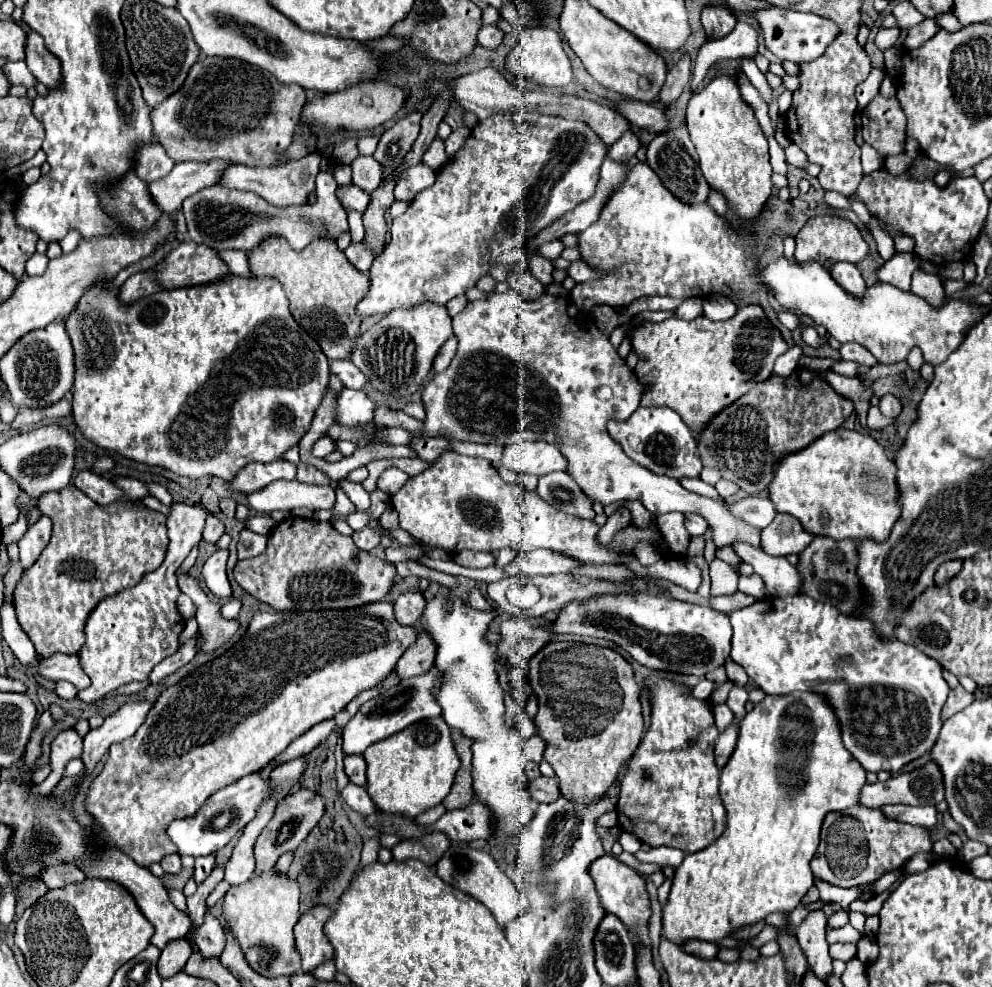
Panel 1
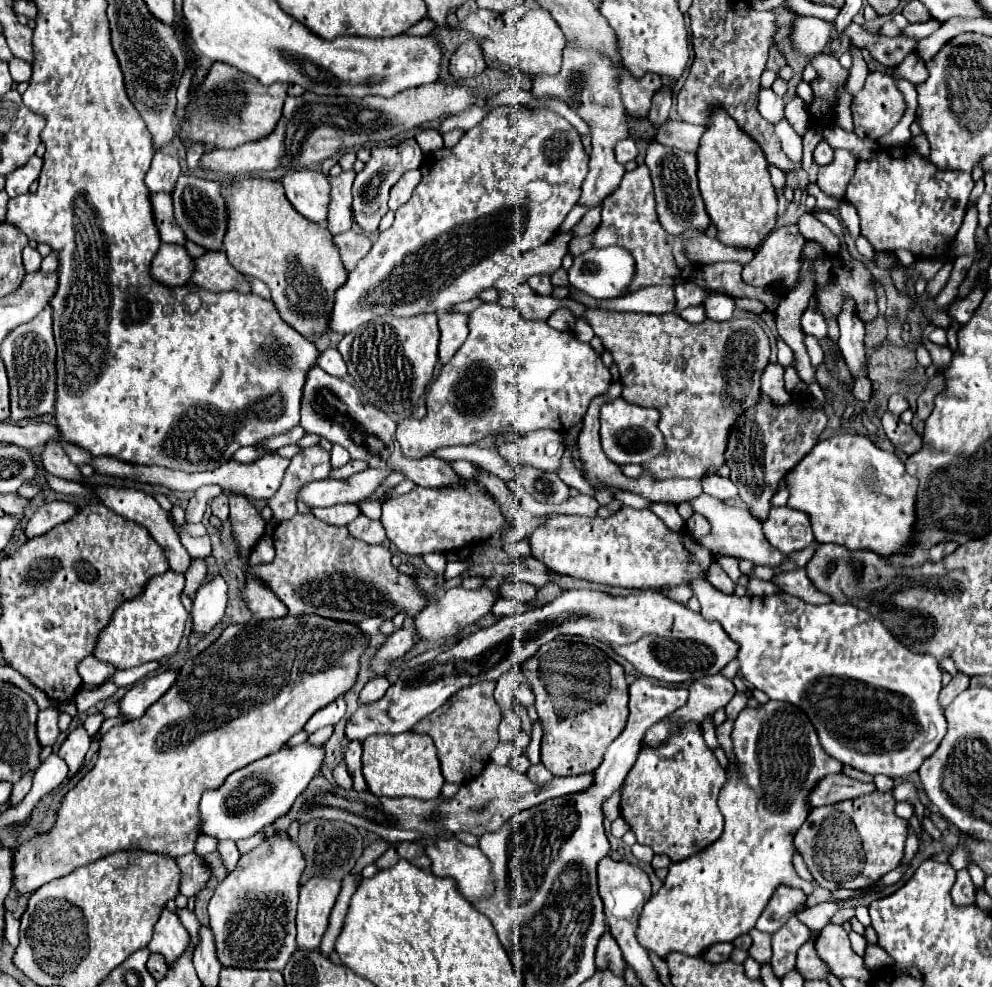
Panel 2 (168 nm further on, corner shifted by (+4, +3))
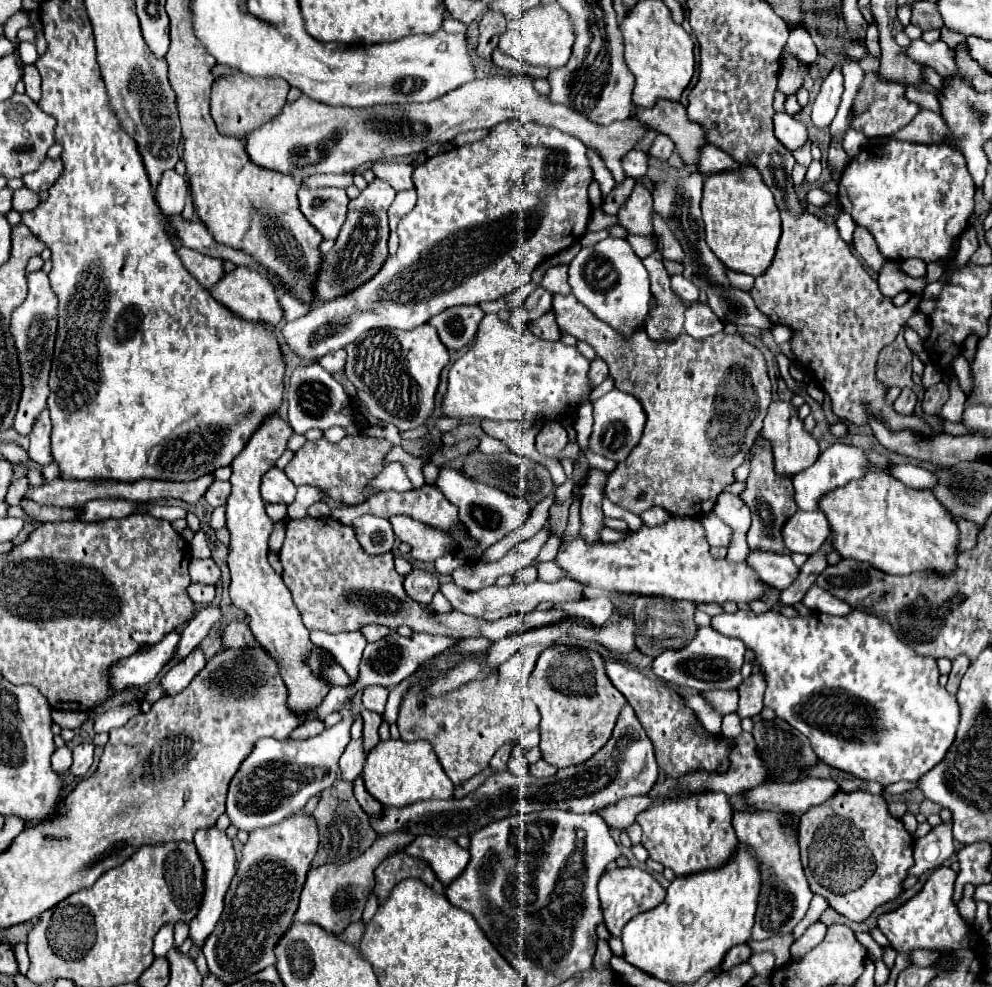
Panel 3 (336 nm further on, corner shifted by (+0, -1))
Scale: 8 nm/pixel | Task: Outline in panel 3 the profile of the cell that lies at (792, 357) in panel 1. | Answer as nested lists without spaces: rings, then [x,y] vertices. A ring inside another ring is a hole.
[[[776,399],[776,401],[770,403],[768,415],[764,419],[762,435],[772,443],[776,473],[780,473],[780,475],[796,475],[796,473],[800,473],[800,471],[804,471],[804,469],[808,469],[810,465],[816,463],[816,457],[820,453],[818,443],[808,431],[804,431],[804,423],[798,417],[798,409],[792,407],[788,401]]]

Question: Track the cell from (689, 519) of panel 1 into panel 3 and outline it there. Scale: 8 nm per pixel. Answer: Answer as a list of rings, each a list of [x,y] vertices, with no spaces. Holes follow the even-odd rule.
[[[710,513],[708,517],[702,517],[700,523],[704,525],[704,531],[706,531],[706,539],[710,545],[724,545],[728,547],[730,543],[730,527],[724,525],[716,513]]]

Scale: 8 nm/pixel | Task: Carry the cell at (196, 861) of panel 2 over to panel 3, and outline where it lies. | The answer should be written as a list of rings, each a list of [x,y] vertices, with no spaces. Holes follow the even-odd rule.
[[[216,827],[196,831],[194,845],[196,845],[196,849],[200,853],[200,861],[204,865],[204,897],[200,901],[200,909],[198,909],[196,917],[190,921],[190,937],[194,943],[202,945],[206,941],[206,937],[212,933],[212,929],[218,923],[220,913],[224,909],[224,895],[236,873],[236,855],[232,849],[232,841],[226,837],[226,833],[218,831]]]

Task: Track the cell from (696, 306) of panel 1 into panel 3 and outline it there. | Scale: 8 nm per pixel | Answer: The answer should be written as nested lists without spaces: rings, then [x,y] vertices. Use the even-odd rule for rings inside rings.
[[[706,305],[686,309],[686,331],[694,339],[706,339],[722,329],[720,319]]]

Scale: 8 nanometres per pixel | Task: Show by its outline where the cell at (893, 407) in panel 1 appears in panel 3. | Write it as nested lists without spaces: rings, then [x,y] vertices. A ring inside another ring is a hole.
[[[904,389],[900,397],[894,401],[894,411],[900,415],[912,415],[916,407],[916,395],[912,389]]]

